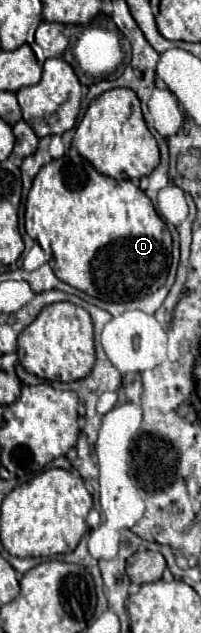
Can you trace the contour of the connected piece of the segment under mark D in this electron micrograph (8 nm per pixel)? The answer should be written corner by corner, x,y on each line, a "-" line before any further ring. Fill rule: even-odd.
64,155
62,159
50,161
48,165
44,165
44,167
38,171
38,175
36,175
36,179
34,179
34,183
32,183
30,193
28,193
26,199
26,223
24,223
24,225
26,225
26,233
28,233
32,239
36,239
36,242
42,249
54,259
54,273
56,273
56,277
62,279
64,283
68,283
68,285
72,285
72,287
76,287
76,289
92,295
92,297
98,297
98,299
102,299
102,301
134,301
134,299
142,299
142,297
148,295
148,293
158,291
158,289
166,283
168,269
170,269
170,261
172,261
172,239
170,239
170,233
168,233
164,221
158,217
152,201
150,201
148,195
146,195
140,187
136,187
132,181
128,181
128,179
116,181
116,179
112,179
112,177
106,177
106,175
98,173
98,171
90,165
90,161
86,161
86,159
82,159
82,157
78,157
78,161
74,161
72,157

